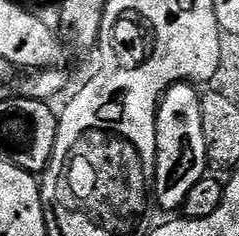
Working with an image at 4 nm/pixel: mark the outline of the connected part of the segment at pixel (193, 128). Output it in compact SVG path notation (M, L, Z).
M186 82L165 91L157 105L157 172L151 177L151 192L165 212L184 209L187 194L210 167L207 141L203 139L203 110L201 92Z

